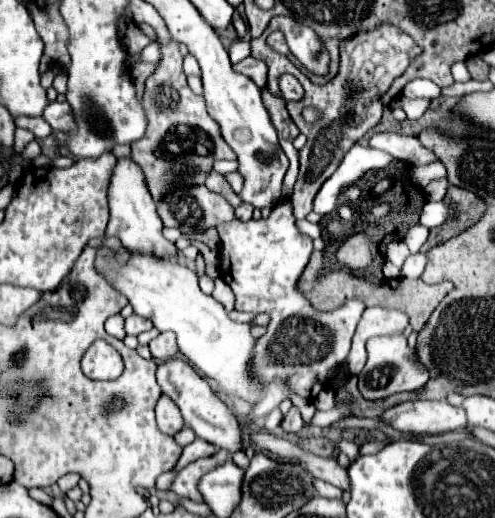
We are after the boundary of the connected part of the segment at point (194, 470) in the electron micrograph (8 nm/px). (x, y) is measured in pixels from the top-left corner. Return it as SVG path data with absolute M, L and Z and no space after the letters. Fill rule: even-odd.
M220 450L220 454L212 454L208 458L200 458L192 464L188 464L186 468L182 468L172 484L172 492L176 492L178 496L184 496L184 498L192 498L196 502L202 502L202 498L198 496L198 490L196 490L196 484L200 480L200 476L204 476L208 470L216 468L218 464L226 462L228 458L228 452L226 450Z

